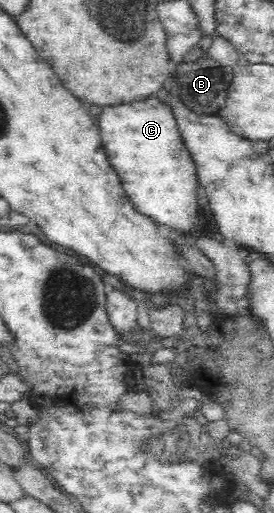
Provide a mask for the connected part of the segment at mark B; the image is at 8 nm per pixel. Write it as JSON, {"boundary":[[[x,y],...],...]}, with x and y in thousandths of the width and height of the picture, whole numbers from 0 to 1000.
{"boundary":[[[755,99],[712,121],[661,121],[628,131],[620,148],[650,170],[657,199],[719,224],[796,224],[825,199],[825,173],[847,156],[847,131],[814,131]]]}

